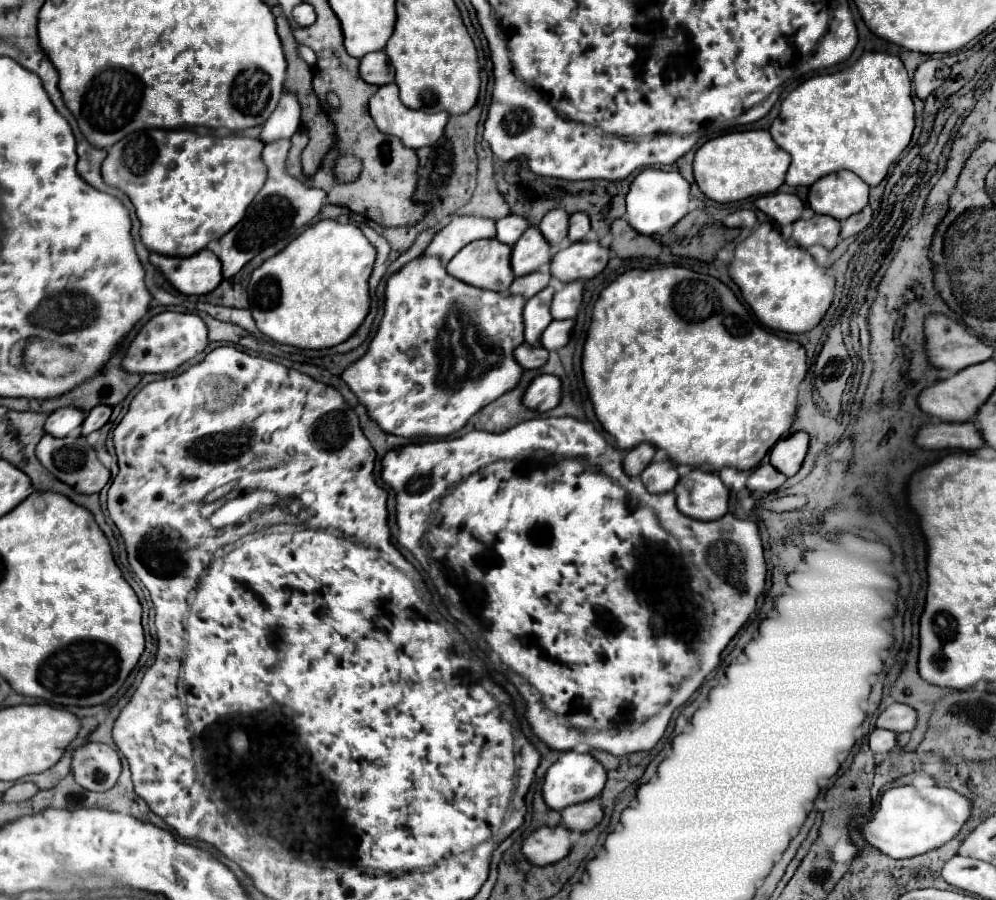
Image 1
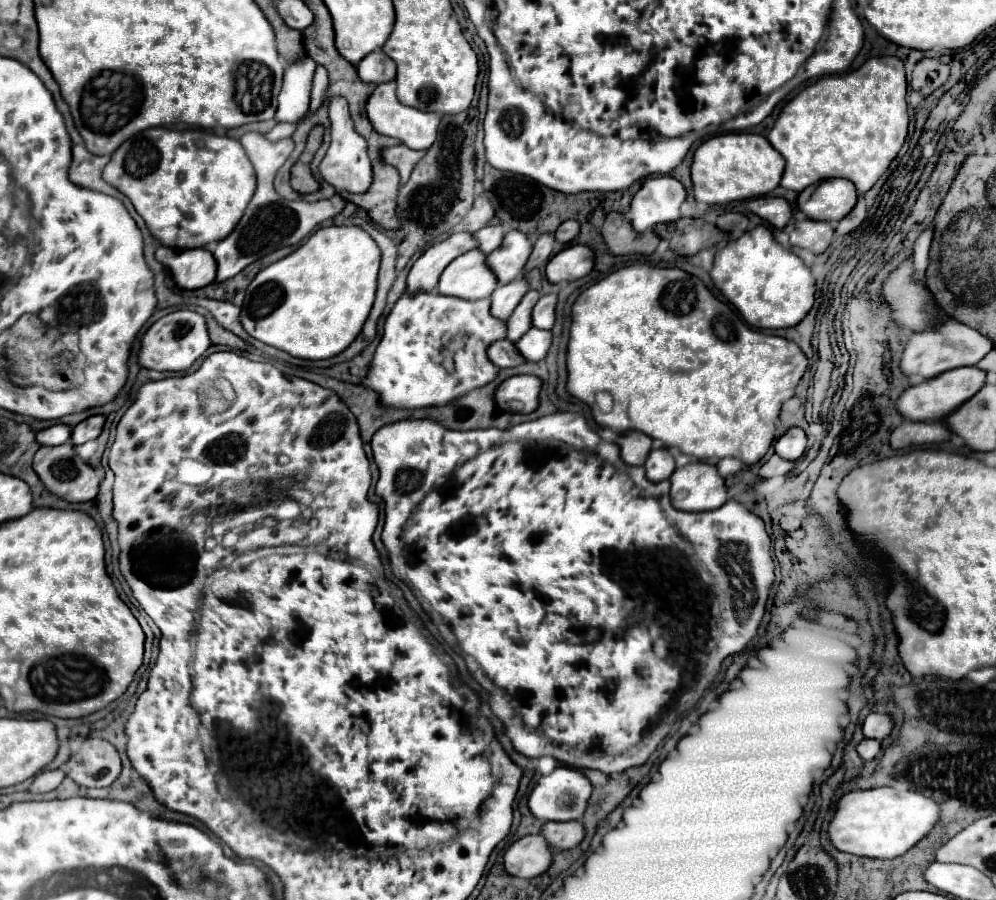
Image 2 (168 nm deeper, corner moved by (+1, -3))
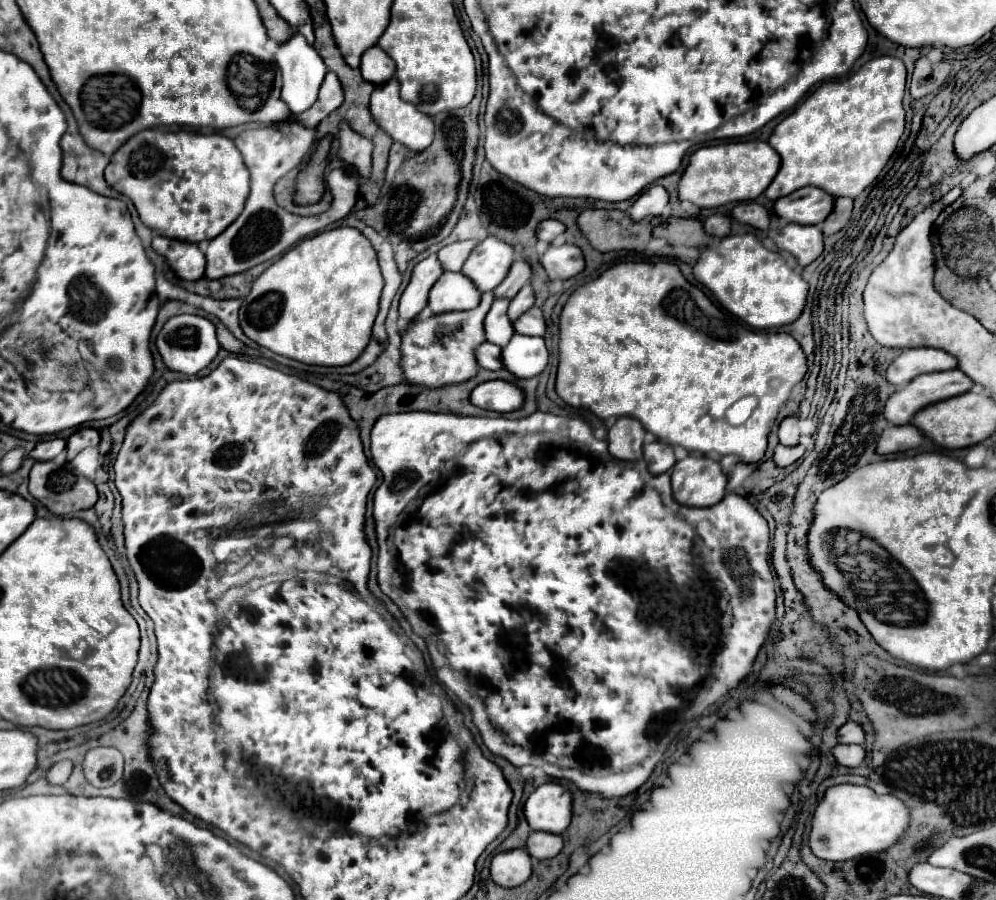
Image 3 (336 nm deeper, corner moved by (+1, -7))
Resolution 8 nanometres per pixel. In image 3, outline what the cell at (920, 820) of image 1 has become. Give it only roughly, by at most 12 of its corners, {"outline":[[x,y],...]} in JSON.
{"outline":[[868,786],[826,790],[810,848],[840,862],[908,830],[908,806]]}

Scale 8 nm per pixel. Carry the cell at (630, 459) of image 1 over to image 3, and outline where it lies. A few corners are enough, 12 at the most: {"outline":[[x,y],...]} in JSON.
{"outline":[[634,418],[608,430],[618,460],[640,460],[646,430]]}

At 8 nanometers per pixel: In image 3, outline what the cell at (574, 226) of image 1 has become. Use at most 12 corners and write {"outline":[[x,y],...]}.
{"outline":[[544,220],[538,226],[538,240],[550,244],[564,234],[558,220]]}

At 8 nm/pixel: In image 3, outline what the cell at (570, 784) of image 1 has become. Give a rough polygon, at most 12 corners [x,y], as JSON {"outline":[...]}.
{"outline":[[546,782],[528,796],[532,830],[562,834],[572,822],[572,792]]}

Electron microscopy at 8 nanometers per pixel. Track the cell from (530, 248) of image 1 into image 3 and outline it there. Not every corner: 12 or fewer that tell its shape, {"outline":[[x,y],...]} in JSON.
{"outline":[[488,236],[462,272],[480,292],[508,276],[514,248]]}

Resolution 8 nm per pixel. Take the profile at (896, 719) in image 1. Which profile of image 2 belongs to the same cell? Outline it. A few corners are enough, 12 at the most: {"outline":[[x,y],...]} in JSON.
{"outline":[[870,712],[862,722],[864,738],[882,740],[892,730],[888,714]]}

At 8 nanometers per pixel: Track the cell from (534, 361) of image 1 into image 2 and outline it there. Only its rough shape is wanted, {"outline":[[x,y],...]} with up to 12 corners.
{"outline":[[506,338],[488,346],[488,358],[498,368],[524,362]]}

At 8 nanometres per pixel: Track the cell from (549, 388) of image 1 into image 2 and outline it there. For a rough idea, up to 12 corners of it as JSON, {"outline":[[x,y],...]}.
{"outline":[[506,378],[494,402],[506,412],[528,414],[538,408],[542,380]]}

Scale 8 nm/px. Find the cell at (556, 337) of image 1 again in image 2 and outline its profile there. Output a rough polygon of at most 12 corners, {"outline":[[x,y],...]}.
{"outline":[[530,328],[514,342],[526,362],[544,360],[552,332]]}

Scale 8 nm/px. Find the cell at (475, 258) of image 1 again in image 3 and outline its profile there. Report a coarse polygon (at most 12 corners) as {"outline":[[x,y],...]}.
{"outline":[[444,272],[430,290],[434,314],[472,310],[482,292],[462,272]]}

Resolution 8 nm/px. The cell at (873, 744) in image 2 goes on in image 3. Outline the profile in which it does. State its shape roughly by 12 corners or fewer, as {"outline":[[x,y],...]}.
{"outline":[[838,744],[834,756],[842,766],[862,766],[866,750],[862,746]]}

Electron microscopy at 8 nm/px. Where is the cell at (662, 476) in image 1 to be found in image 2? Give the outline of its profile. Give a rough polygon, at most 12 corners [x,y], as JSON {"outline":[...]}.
{"outline":[[668,448],[650,450],[646,476],[652,482],[676,470]]}

